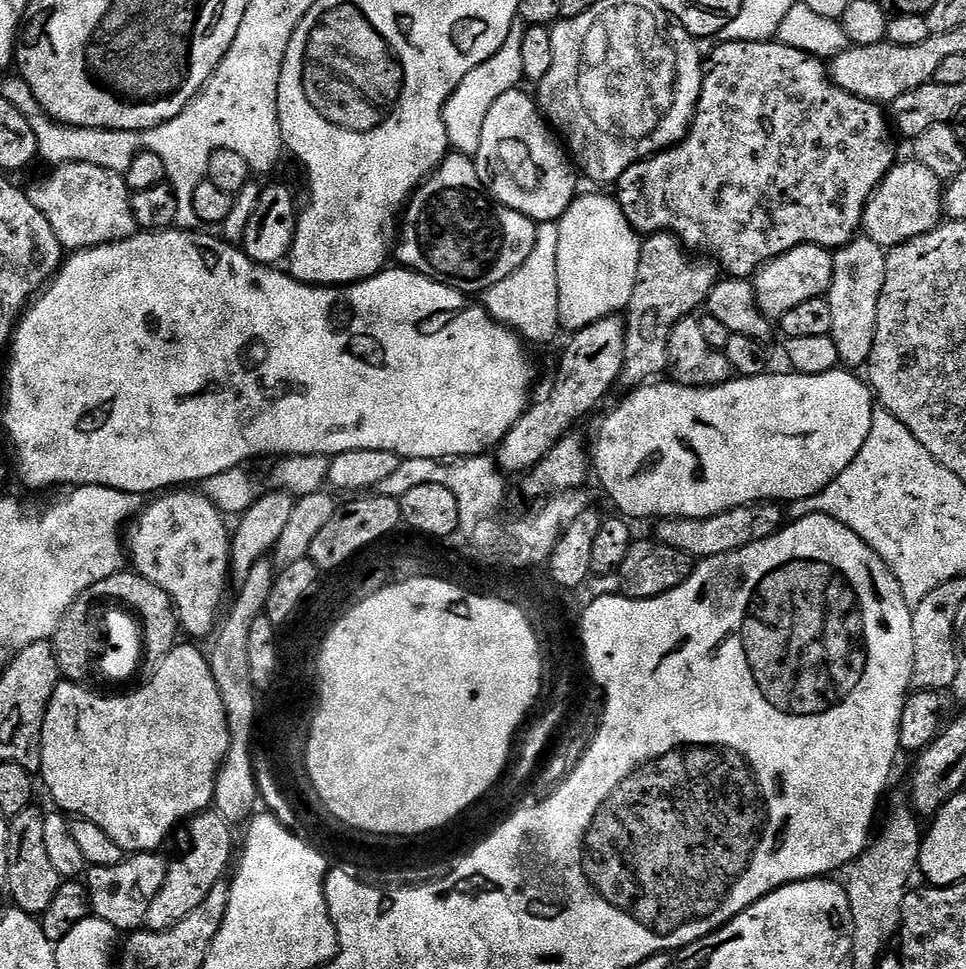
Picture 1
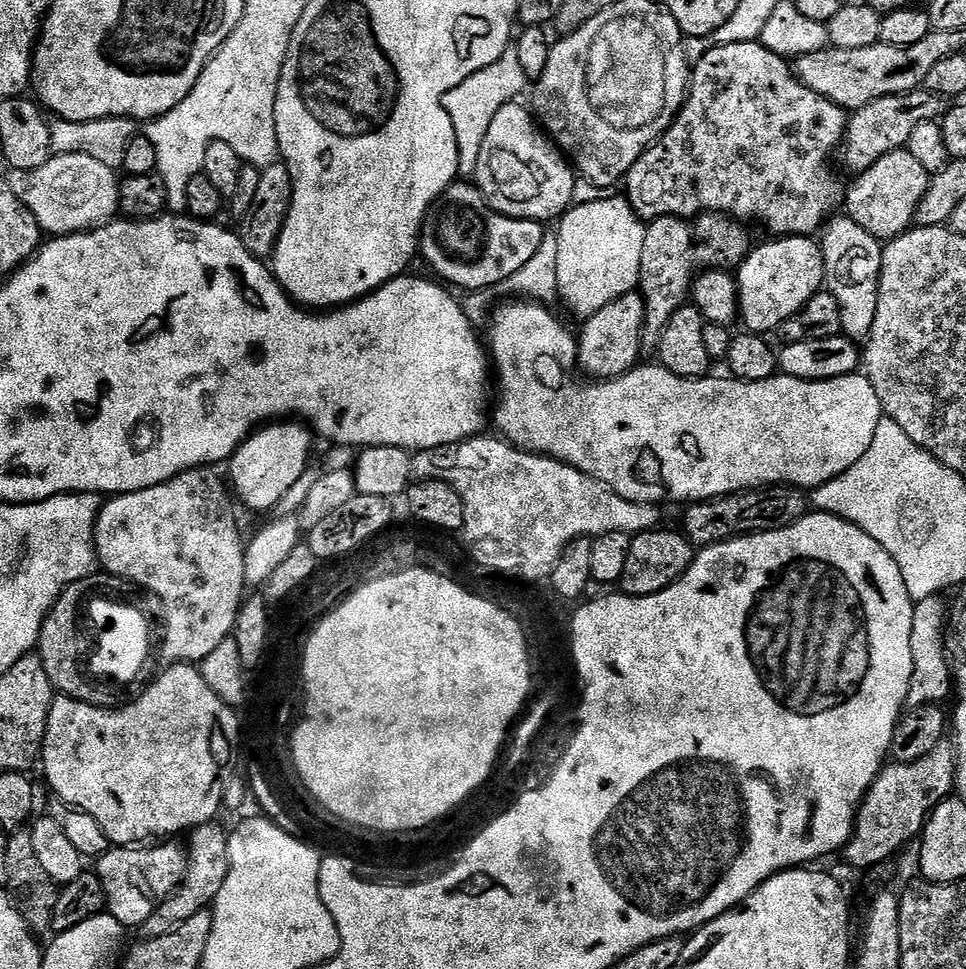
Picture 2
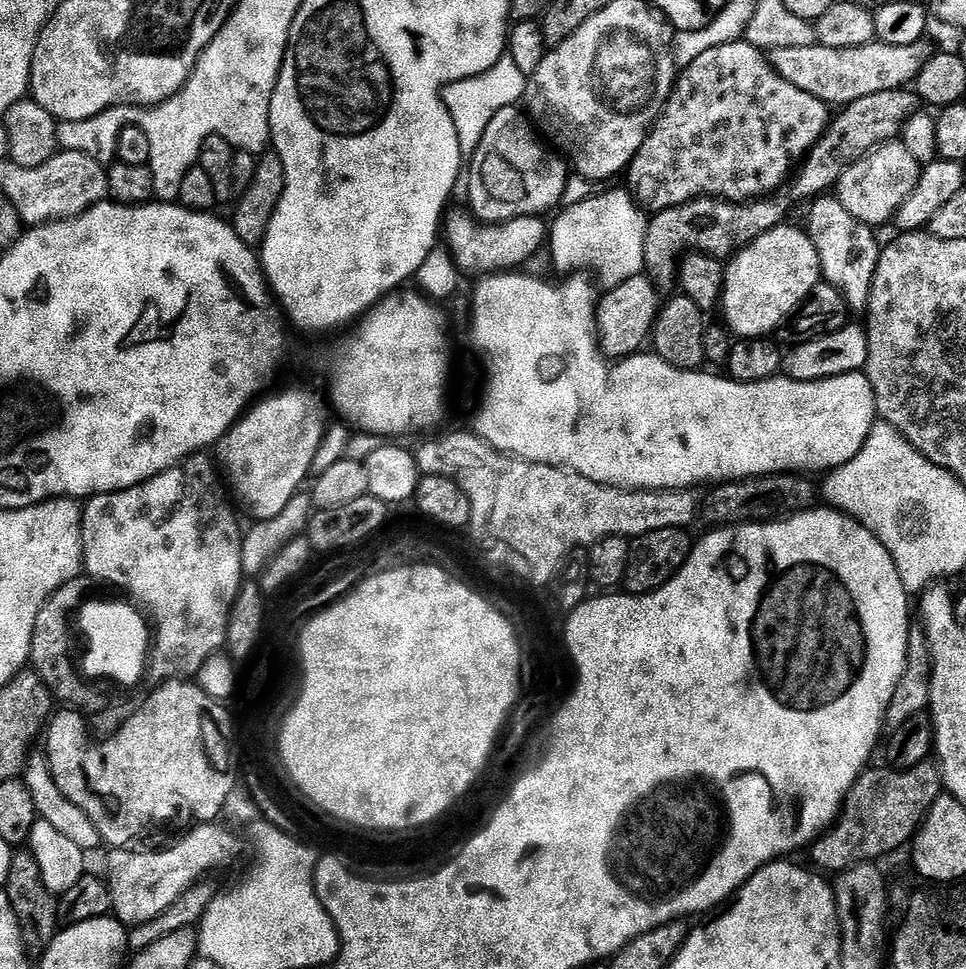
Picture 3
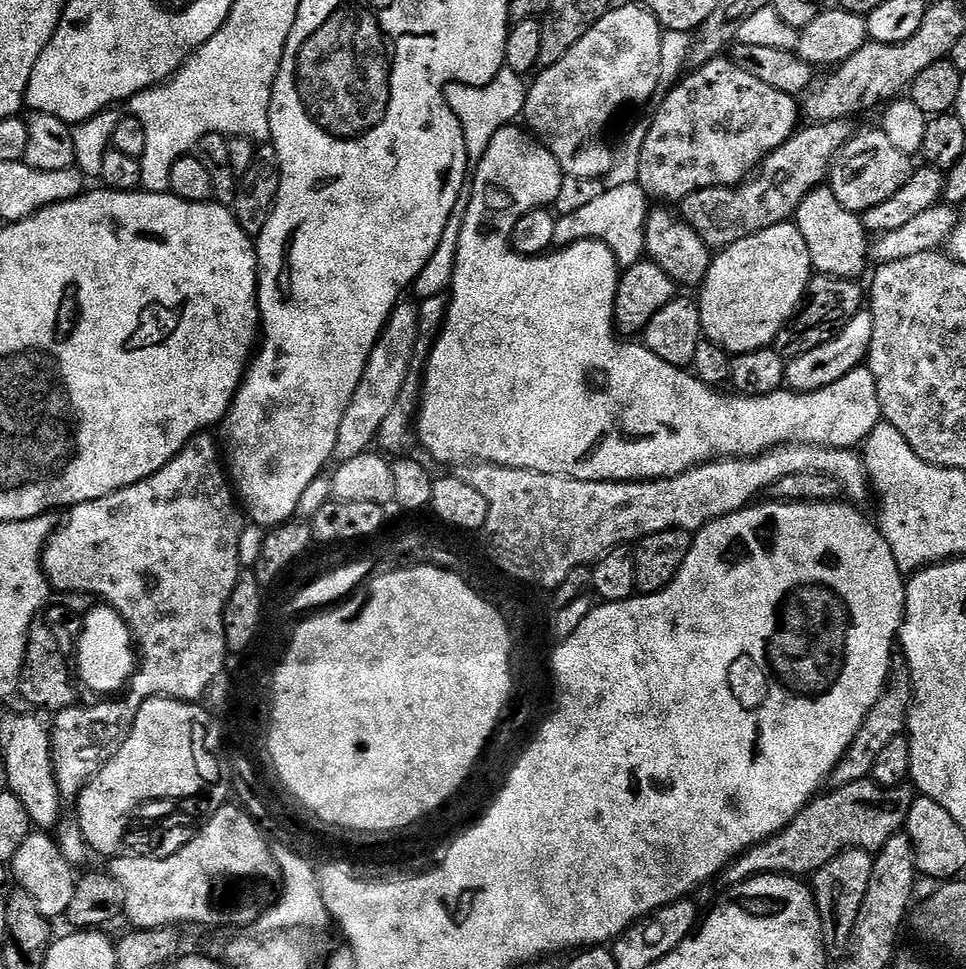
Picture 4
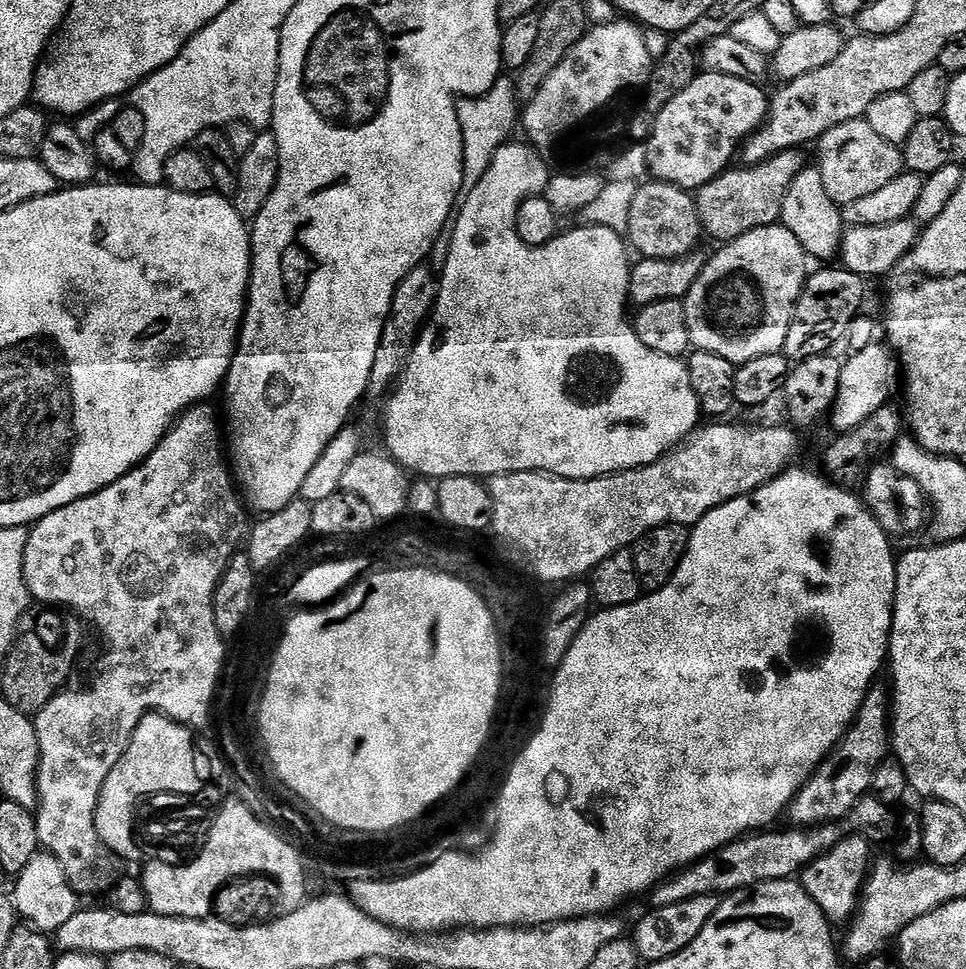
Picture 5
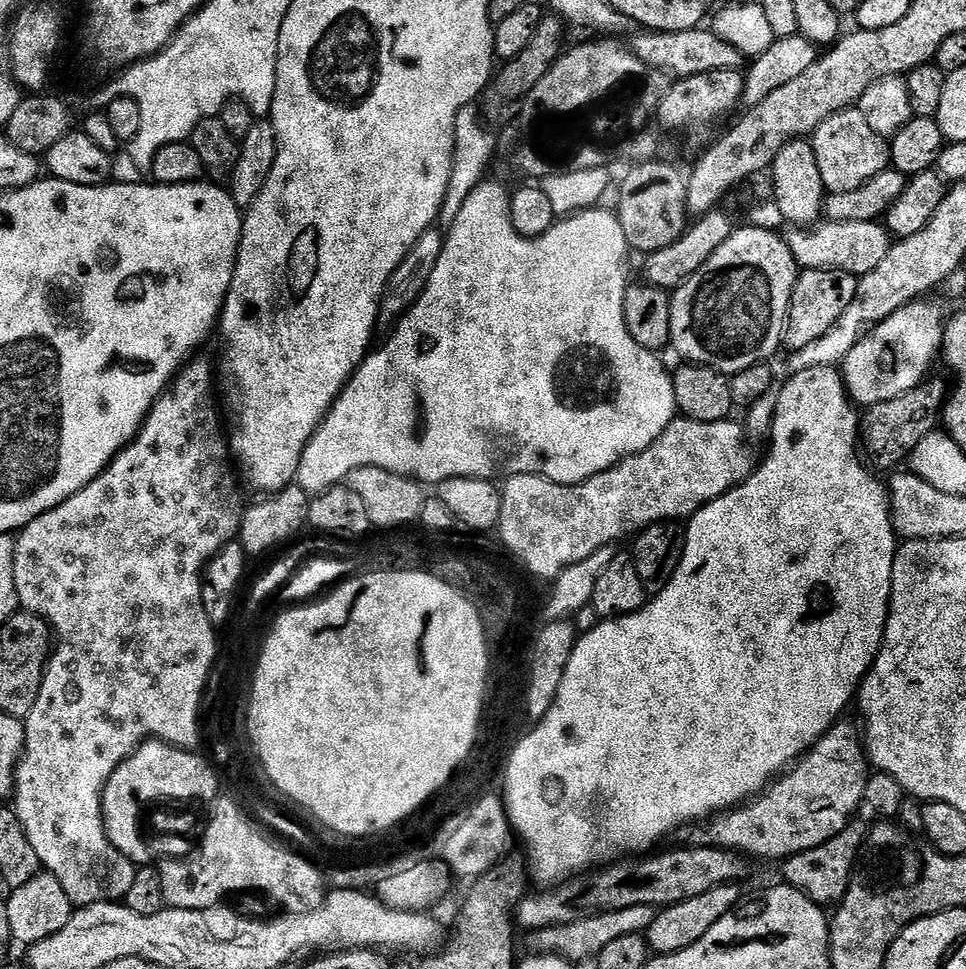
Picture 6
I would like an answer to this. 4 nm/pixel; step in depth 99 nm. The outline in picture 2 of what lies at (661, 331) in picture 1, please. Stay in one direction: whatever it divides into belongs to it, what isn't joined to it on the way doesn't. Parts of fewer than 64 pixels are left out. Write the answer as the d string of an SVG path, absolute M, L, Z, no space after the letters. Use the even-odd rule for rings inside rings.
M722 212L698 216L663 216L645 227L638 291L644 297L644 344L655 345L672 315L685 307L692 282L705 270L732 270L754 247L752 236L741 221Z

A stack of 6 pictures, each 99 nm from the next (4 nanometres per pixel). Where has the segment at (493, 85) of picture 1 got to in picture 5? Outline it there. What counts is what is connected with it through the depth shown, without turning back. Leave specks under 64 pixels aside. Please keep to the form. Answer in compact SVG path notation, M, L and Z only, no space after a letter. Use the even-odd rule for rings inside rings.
M501 78L486 90L486 94L457 99L456 113L464 143L464 192L467 193L482 182L482 174L486 174L486 170L490 170L490 162L494 162L494 154L513 139L512 131L515 128L517 131L522 116L522 104L515 83Z

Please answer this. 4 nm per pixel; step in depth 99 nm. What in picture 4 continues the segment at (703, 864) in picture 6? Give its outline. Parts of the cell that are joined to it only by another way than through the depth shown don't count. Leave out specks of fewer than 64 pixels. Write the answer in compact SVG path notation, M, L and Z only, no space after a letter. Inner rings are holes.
M869 778L841 784L832 791L836 792L829 796L817 795L781 832L737 856L722 873L725 885L735 886L753 880L755 876L808 878L822 870L826 862L851 848L862 848L875 854L890 842L892 836L905 831L914 803L911 787L883 788Z

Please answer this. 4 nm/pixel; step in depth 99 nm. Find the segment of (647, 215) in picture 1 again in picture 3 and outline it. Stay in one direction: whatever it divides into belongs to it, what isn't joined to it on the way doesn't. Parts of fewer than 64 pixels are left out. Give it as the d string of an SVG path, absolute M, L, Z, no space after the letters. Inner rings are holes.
M743 39L735 40L732 44L714 46L710 50L706 50L706 54L701 54L696 61L690 62L690 66L683 68L677 75L676 83L672 85L672 93L666 102L666 106L661 110L660 117L656 119L651 132L642 142L638 154L626 169L626 177L628 176L629 184L627 184L627 187L631 191L632 199L648 214L670 210L670 206L682 206L686 202L697 198L719 198L733 202L747 202L763 198L775 193L783 185L780 183L784 179L786 179L785 181L789 179L794 165L803 161L804 157L808 155L808 151L821 140L829 123L829 105L822 103L818 98L814 98L814 94L806 94L804 90L798 90L796 86L790 86L790 82L786 82L773 71L771 65L766 61L765 53L761 49L745 42Z

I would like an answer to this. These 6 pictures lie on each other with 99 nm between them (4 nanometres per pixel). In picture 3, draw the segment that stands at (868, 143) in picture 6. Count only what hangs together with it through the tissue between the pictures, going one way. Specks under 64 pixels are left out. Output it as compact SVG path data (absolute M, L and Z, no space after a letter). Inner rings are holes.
M899 139L889 140L887 144L879 144L873 152L867 152L861 160L856 160L844 171L842 178L834 189L836 199L858 218L858 222L869 226L884 224L893 219L897 210L910 198L910 190L918 186L921 164L906 150Z

